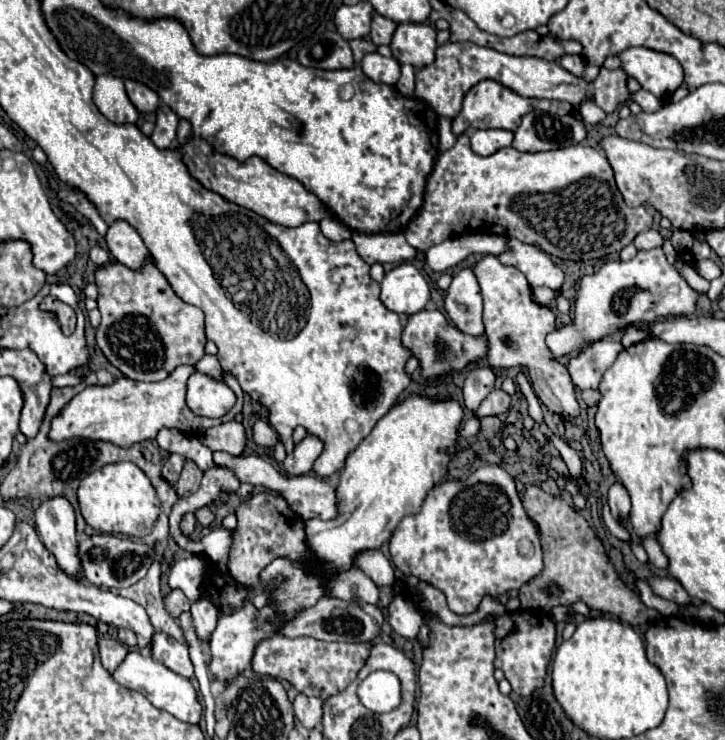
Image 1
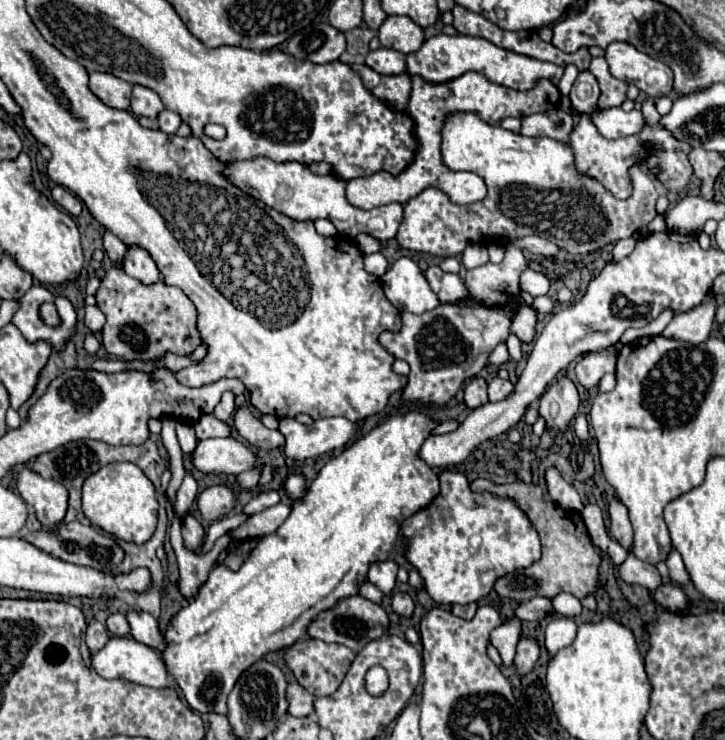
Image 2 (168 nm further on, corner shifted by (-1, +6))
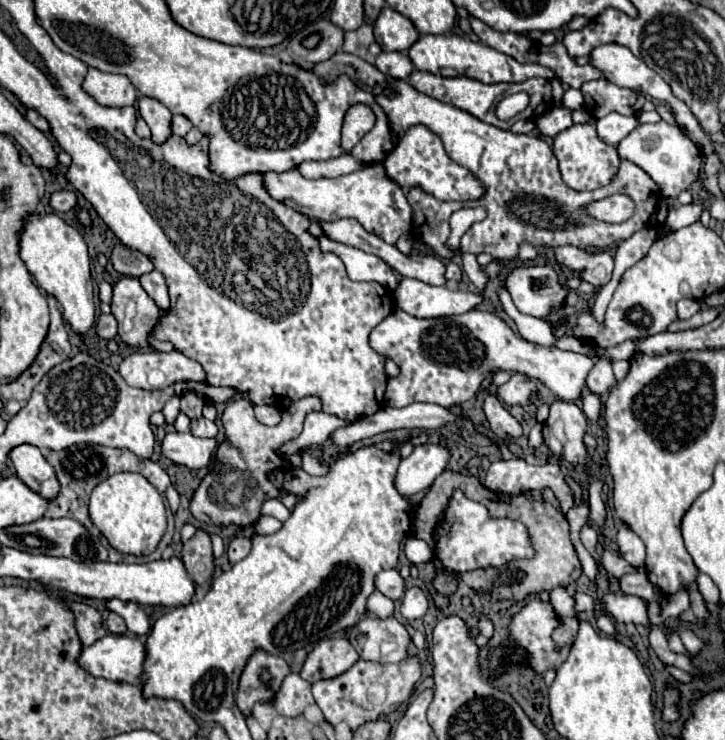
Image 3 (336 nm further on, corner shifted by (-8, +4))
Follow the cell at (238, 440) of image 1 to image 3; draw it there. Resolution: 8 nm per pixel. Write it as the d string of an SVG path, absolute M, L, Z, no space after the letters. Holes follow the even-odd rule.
M198 418L198 420L192 420L190 422L190 434L192 436L200 436L200 438L214 438L218 432L216 424L206 420L206 418Z

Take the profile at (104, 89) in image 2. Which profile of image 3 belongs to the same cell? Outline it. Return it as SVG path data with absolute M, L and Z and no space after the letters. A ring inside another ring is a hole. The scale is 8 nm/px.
M88 68L82 88L100 106L132 106L136 100L136 88L126 76L100 72L96 68Z

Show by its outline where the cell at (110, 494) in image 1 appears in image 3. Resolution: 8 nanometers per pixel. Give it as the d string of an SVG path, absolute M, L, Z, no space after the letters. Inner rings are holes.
M120 472L100 482L90 494L90 518L110 546L122 554L148 556L166 532L166 508L158 490L136 472Z

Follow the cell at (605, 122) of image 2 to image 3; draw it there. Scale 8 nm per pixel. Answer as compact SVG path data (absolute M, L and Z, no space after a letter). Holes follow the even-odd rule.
M606 114L604 118L600 118L596 122L596 130L598 130L598 138L606 144L616 144L620 142L620 138L628 136L634 128L638 126L638 118L636 116L622 116L622 114Z

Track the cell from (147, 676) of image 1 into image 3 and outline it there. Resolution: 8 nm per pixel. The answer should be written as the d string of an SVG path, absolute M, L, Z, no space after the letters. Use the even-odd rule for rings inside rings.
M106 634L92 646L84 646L78 664L92 676L114 682L140 684L144 644L138 638Z

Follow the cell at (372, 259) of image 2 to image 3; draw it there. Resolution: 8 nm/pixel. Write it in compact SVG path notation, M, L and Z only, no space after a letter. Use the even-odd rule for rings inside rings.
M320 236L318 242L320 242L322 252L334 252L336 256L342 258L342 262L348 270L348 276L352 280L374 280L374 282L380 282L388 290L396 288L398 280L394 276L394 270L378 256L366 254L366 252L346 246L346 244L332 242L326 236Z

